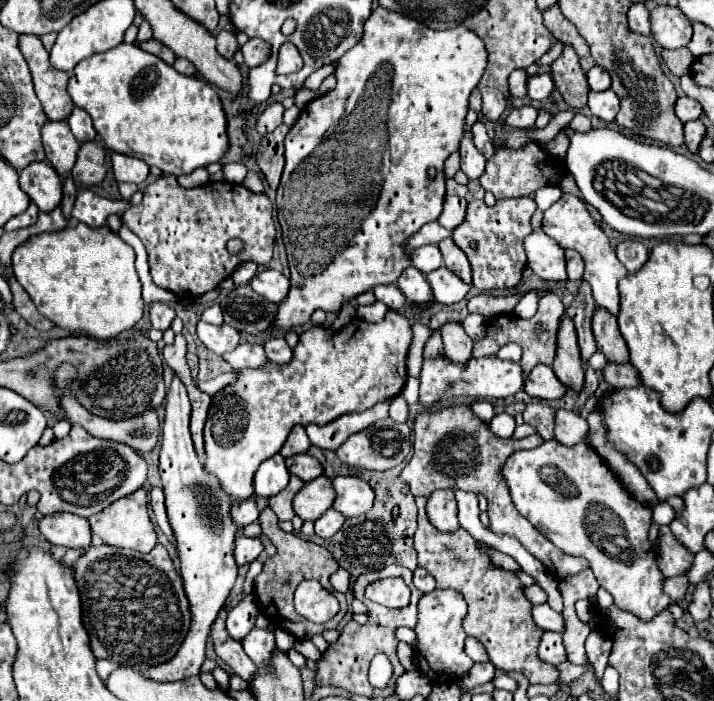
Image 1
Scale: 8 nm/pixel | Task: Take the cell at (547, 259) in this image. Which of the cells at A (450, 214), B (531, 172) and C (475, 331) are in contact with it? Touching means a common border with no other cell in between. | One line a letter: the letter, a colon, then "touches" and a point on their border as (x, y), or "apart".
A: apart
B: apart
C: apart

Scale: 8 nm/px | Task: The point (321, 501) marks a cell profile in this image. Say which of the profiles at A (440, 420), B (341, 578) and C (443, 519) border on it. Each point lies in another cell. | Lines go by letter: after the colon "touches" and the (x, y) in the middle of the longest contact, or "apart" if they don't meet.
A: apart
B: apart
C: apart

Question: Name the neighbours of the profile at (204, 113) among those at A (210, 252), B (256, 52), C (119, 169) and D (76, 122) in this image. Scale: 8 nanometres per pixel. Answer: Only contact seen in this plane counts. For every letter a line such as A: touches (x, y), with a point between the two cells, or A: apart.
A: touches (170, 174)
B: apart
C: touches (133, 157)
D: touches (90, 118)

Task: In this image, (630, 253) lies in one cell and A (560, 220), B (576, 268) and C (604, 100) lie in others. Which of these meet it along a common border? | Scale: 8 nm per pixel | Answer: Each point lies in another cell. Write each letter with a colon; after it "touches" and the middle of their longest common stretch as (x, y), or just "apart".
A: touches (621, 262)
B: apart
C: apart

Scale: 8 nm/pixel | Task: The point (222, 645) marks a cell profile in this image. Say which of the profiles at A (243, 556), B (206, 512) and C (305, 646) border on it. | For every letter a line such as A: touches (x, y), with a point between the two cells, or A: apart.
A: apart
B: touches (214, 621)
C: apart

